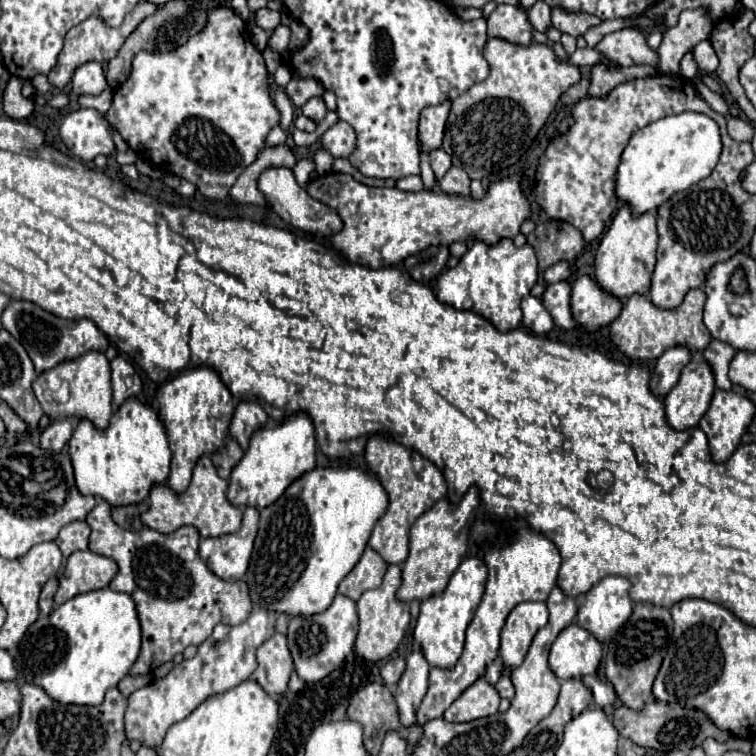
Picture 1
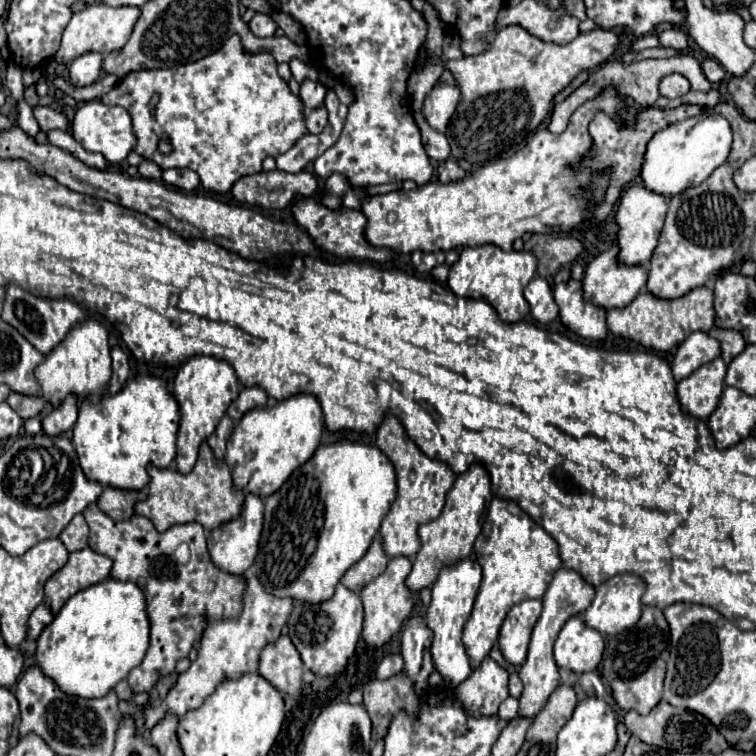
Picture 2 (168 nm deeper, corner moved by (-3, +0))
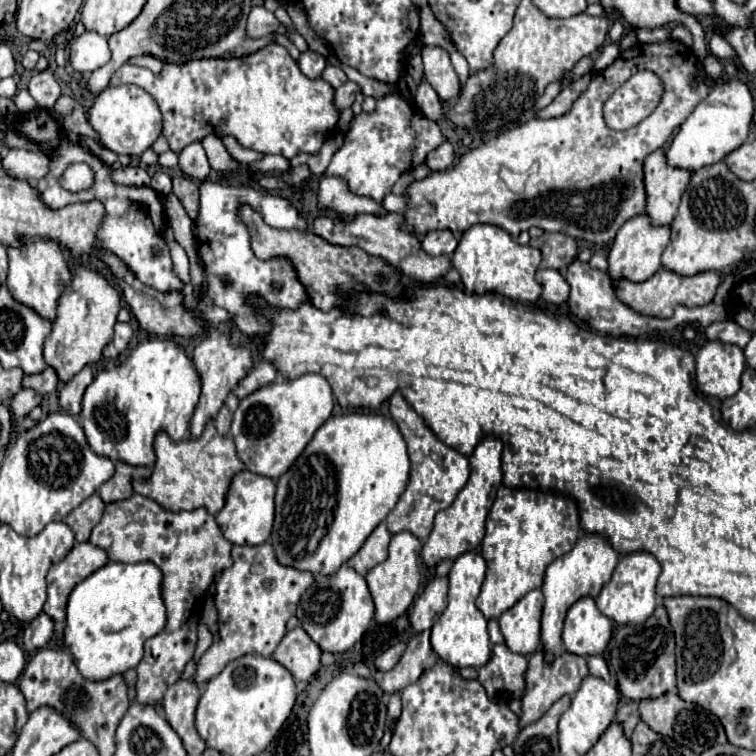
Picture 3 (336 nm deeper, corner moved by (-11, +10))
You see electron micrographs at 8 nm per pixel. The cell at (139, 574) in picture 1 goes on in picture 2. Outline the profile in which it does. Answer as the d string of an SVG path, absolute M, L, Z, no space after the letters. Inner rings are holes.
M88 504L84 516L90 526L88 546L112 560L110 576L122 582L134 582L146 594L150 646L144 660L128 674L128 684L134 694L150 692L162 676L174 672L178 660L190 654L208 626L208 620L216 620L216 616L236 616L236 612L240 612L244 580L214 566L206 548L206 530L198 522L176 524L166 532L158 532L154 524L140 514L116 522L98 510L96 504ZM182 542L190 548L190 560L186 564L174 560L174 552Z

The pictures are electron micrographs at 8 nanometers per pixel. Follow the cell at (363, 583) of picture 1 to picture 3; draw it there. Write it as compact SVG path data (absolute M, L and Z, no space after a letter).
M380 522L376 530L370 534L370 538L364 542L364 546L348 560L348 566L354 568L360 576L366 576L368 570L378 566L388 558L388 544L392 540L392 534L386 528L386 522Z

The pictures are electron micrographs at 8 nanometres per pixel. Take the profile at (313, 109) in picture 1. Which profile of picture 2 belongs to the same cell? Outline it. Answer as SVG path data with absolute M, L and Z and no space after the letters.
M310 78L300 82L300 98L304 100L306 108L310 108L310 110L324 104L324 92L326 92L326 86L320 82L314 82Z

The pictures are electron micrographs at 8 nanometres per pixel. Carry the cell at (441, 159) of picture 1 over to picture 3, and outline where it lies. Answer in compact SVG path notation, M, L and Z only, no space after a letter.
M426 80L420 82L414 100L416 100L416 106L420 108L420 112L422 112L426 118L430 118L430 120L434 120L434 122L444 120L442 102L440 102L438 94L432 90L432 86L430 86Z

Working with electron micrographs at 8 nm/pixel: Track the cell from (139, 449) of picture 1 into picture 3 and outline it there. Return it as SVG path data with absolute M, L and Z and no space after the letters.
M154 338L138 344L132 350L132 354L122 360L120 366L106 368L100 374L96 374L96 378L84 392L82 412L78 414L78 422L80 426L84 426L88 444L96 454L112 458L112 462L128 462L130 466L154 466L156 458L152 442L156 434L166 432L172 438L172 442L180 442L188 432L190 418L198 404L198 396L200 396L200 380L192 366L192 360L172 340Z

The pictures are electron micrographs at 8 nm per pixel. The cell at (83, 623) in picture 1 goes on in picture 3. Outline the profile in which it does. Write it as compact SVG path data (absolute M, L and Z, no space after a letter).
M108 562L72 590L68 598L64 644L82 678L100 682L138 666L144 654L144 642L156 636L166 624L160 584L162 572L152 562Z

